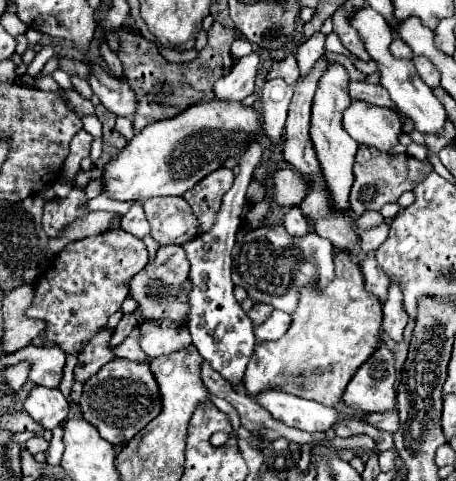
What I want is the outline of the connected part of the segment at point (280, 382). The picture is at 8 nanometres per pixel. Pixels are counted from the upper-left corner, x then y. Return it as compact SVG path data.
M334 249L334 281L326 287L318 287L318 283L308 283L302 287L298 297L298 307L292 313L292 323L286 335L278 341L262 341L256 343L254 355L246 367L244 387L248 395L256 395L266 389L282 389L286 393L318 401L326 407L336 407L340 397L354 377L358 367L382 345L382 303L374 297L366 285L360 267L350 259L350 253L342 249Z

